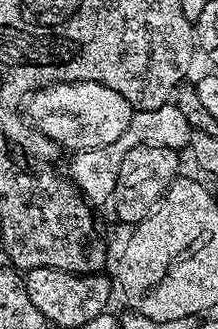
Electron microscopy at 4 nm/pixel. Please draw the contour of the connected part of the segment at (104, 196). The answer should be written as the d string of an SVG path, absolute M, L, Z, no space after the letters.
M167 103L155 109L139 109L131 116L128 127L114 143L108 143L104 147L95 149L83 149L75 152L70 161L69 180L74 182L78 192L86 198L91 206L97 207L111 200L116 187L116 175L118 165L137 145L155 145L156 147L168 147L179 151L185 150L189 143L190 124L188 119L179 111L177 104Z

